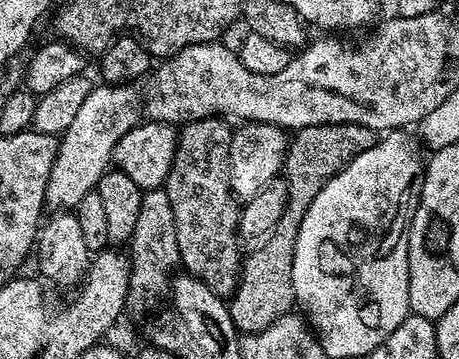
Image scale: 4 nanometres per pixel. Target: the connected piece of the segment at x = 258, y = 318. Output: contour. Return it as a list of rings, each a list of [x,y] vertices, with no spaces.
[[[317,125],[316,127],[304,127],[297,130],[289,138],[286,147],[286,164],[284,166],[284,180],[288,187],[288,203],[280,223],[276,223],[276,231],[272,231],[272,239],[264,243],[264,247],[251,249],[245,254],[242,263],[242,273],[238,277],[236,291],[228,299],[230,318],[239,334],[259,333],[264,327],[272,327],[276,319],[280,319],[285,313],[295,308],[294,288],[292,287],[292,259],[296,255],[296,239],[300,231],[300,223],[304,223],[304,215],[316,199],[316,195],[328,182],[345,167],[353,157],[368,151],[380,139],[379,134],[373,129],[363,125]]]

